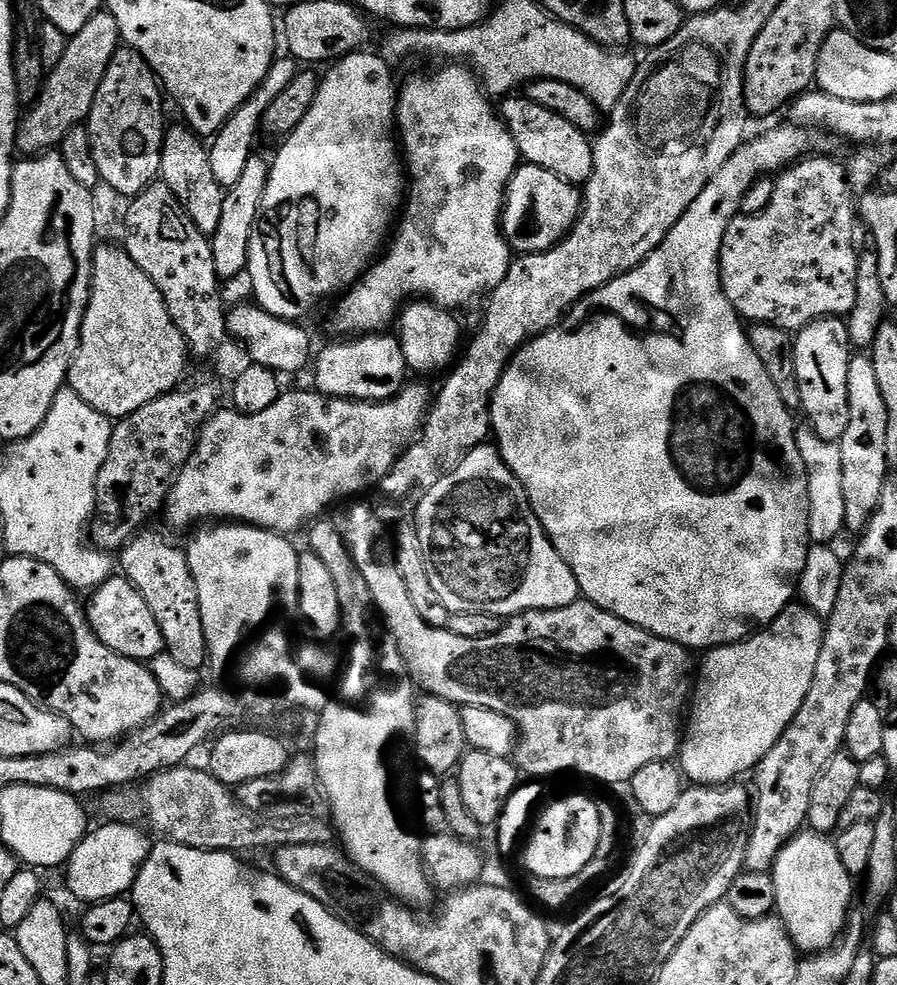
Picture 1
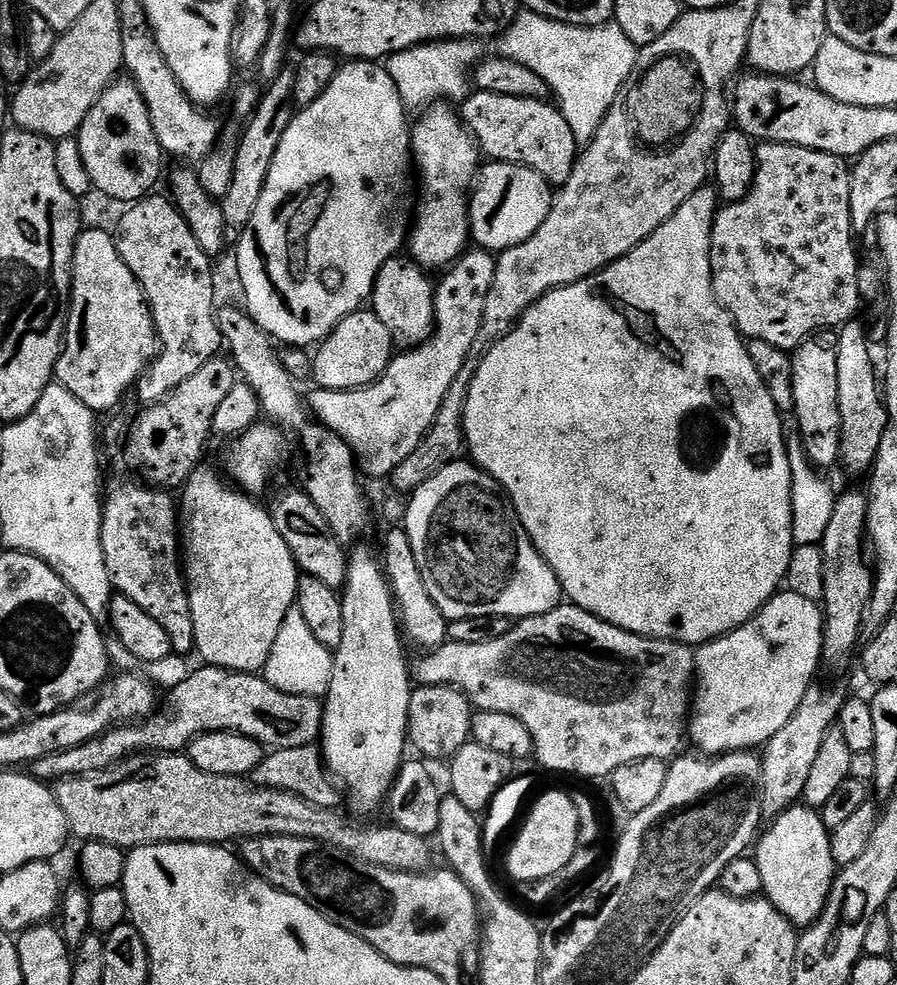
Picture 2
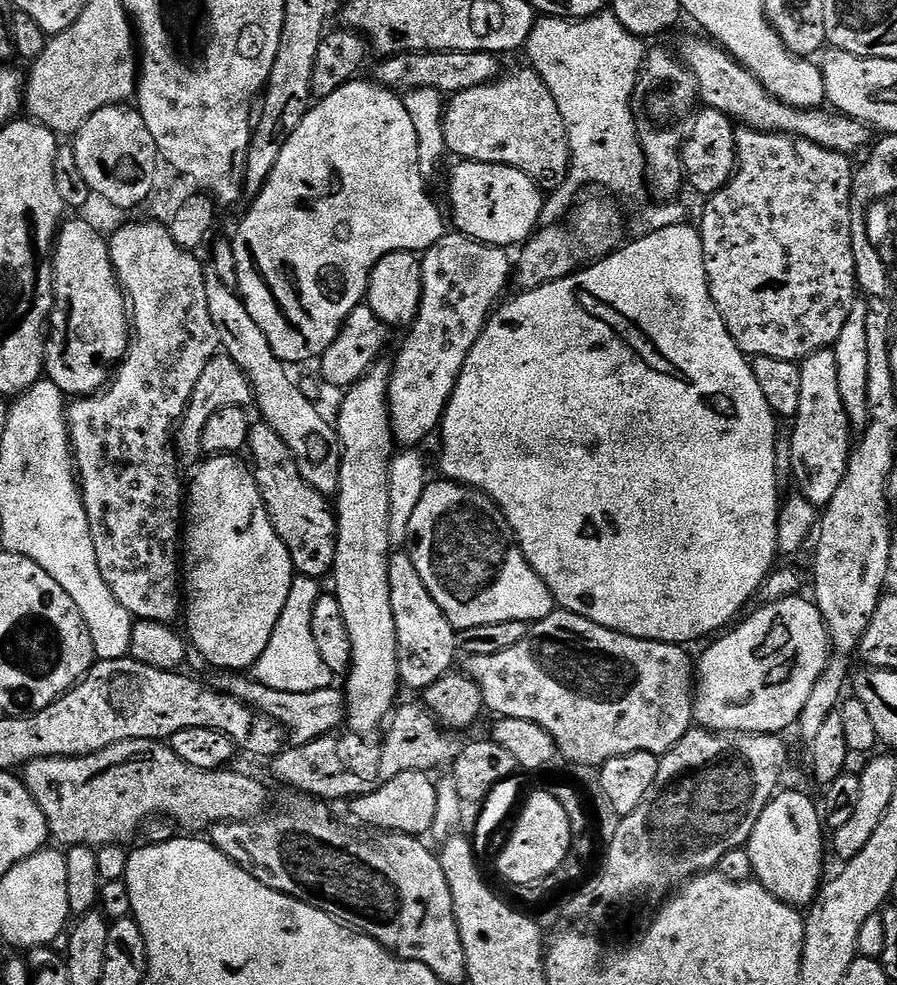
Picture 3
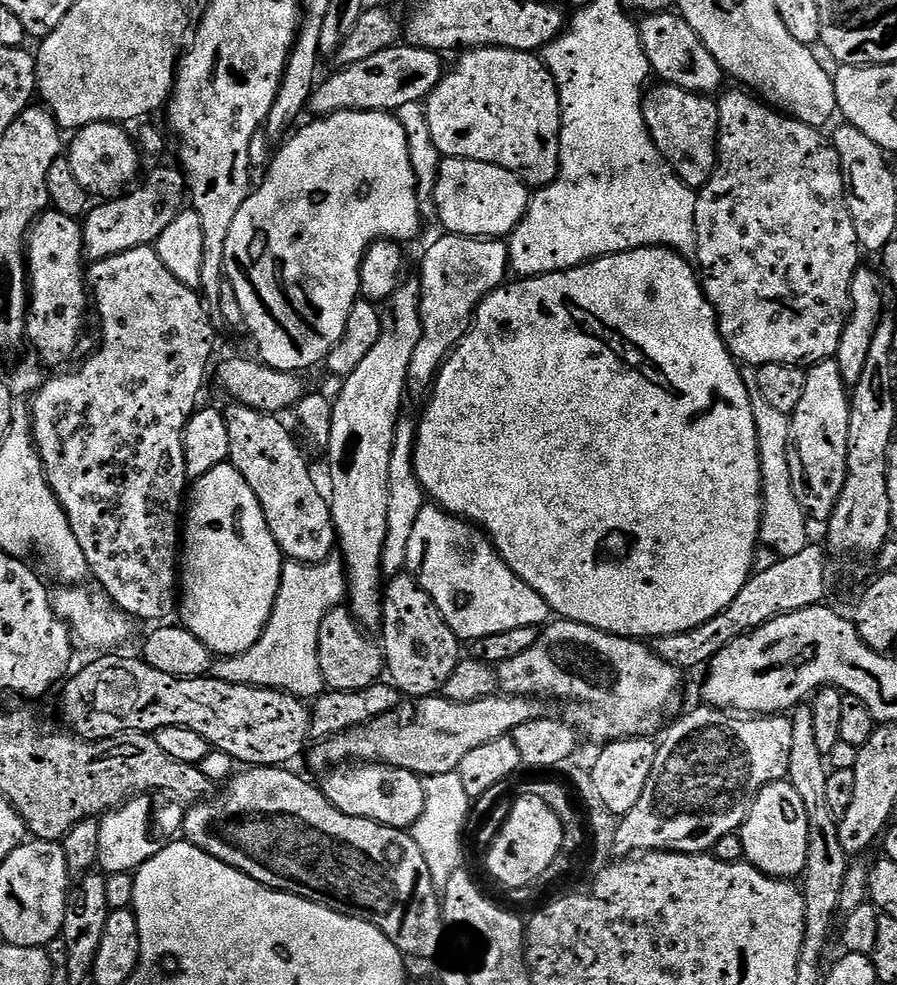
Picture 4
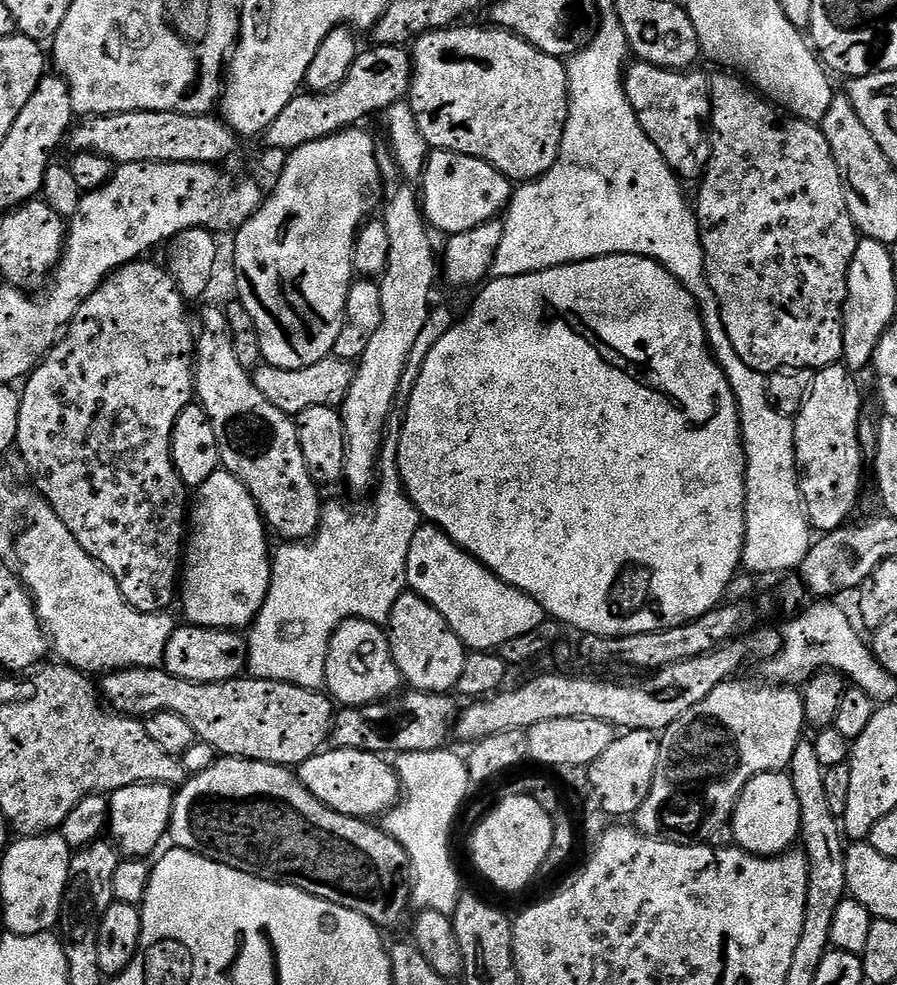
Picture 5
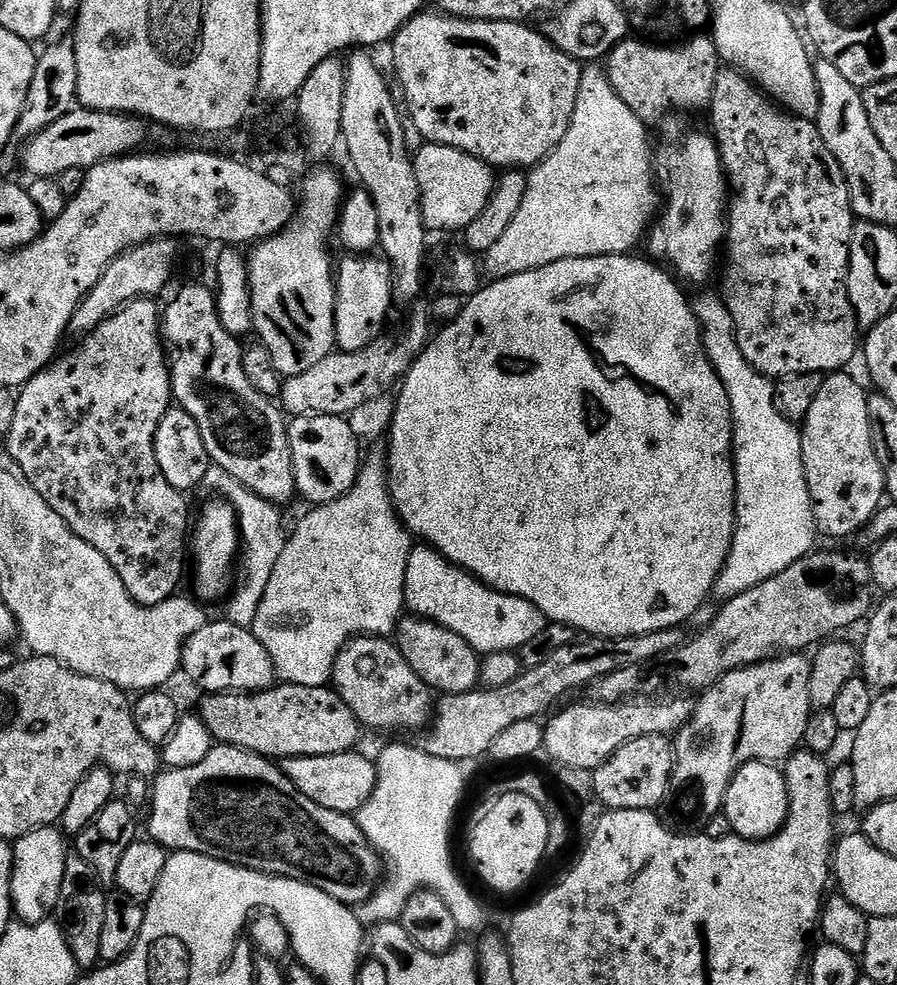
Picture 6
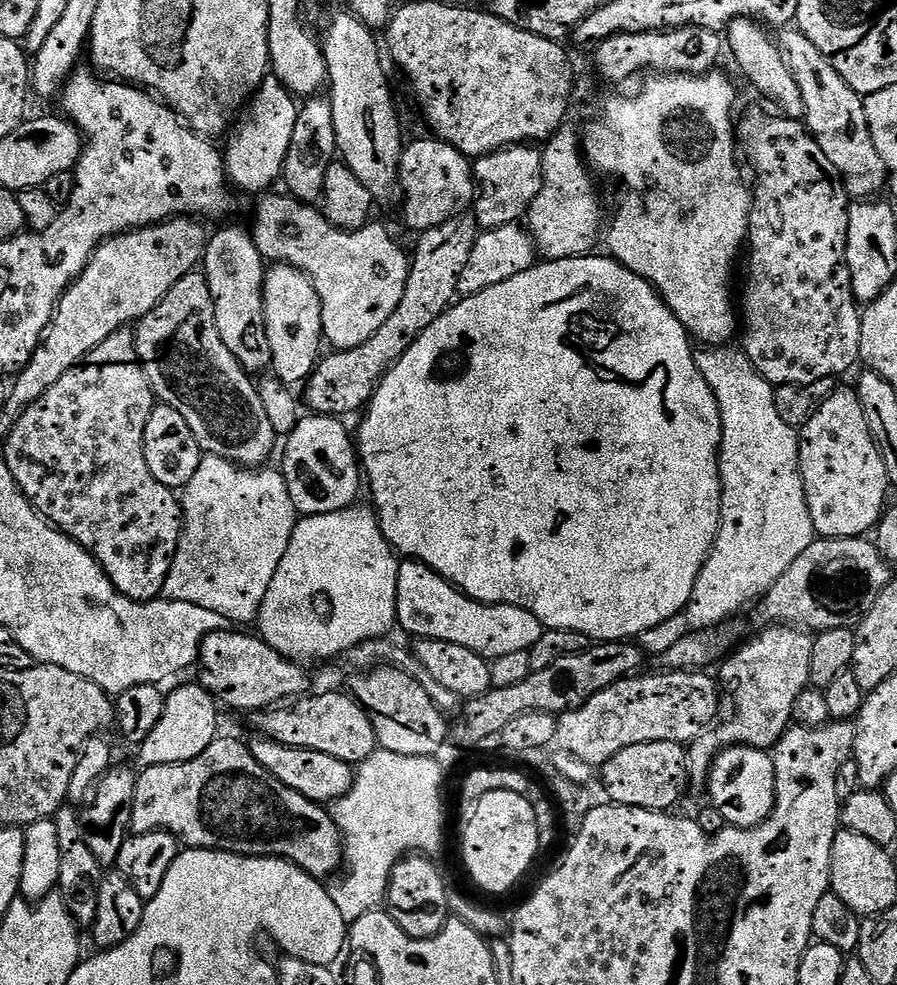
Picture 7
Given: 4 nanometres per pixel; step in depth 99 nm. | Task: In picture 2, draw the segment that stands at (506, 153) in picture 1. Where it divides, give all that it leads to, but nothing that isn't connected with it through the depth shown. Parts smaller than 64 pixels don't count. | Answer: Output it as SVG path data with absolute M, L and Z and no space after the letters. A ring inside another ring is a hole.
M437 102L417 116L420 117L415 117L410 131L418 169L418 199L406 248L421 268L444 270L455 264L470 244L468 201L482 167L482 153L451 103Z

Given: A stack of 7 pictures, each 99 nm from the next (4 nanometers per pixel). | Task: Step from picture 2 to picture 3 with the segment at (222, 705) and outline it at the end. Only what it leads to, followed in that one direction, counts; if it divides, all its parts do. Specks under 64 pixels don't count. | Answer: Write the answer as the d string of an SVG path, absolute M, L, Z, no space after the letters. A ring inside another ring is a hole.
M232 674L229 680L218 684L219 691L228 693L229 696L238 698L256 709L257 712L266 714L274 722L278 722L284 729L287 739L292 744L305 744L314 742L318 738L335 733L336 727L346 720L346 696L336 686L329 686L322 690L310 690L309 692L287 692L286 690L274 690L254 678L244 674Z

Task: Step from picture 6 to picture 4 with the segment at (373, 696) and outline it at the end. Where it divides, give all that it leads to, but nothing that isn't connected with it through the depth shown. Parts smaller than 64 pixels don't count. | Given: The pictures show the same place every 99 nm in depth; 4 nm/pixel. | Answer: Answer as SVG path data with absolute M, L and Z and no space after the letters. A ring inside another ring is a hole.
M332 608L322 618L322 630L318 630L318 666L322 670L325 685L333 692L357 692L377 683L386 668L386 661L379 643L363 636L361 625L356 623L351 608Z

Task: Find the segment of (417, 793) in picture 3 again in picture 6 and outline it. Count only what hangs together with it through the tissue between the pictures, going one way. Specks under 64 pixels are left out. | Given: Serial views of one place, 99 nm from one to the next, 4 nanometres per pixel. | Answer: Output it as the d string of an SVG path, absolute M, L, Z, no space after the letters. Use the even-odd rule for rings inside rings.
M360 750L329 756L299 756L283 761L282 767L286 778L290 778L290 782L294 782L310 802L318 802L318 806L326 806L326 810L355 814L370 794L374 794L376 765L371 759L368 761Z

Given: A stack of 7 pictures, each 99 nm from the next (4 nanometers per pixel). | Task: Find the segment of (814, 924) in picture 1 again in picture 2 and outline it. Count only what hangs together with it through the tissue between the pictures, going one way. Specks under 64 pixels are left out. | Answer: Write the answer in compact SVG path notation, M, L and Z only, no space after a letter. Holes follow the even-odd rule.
M807 806L787 808L769 824L772 825L768 833L766 828L754 848L754 859L762 874L763 895L791 924L803 930L822 914L836 878L832 837L819 811Z

